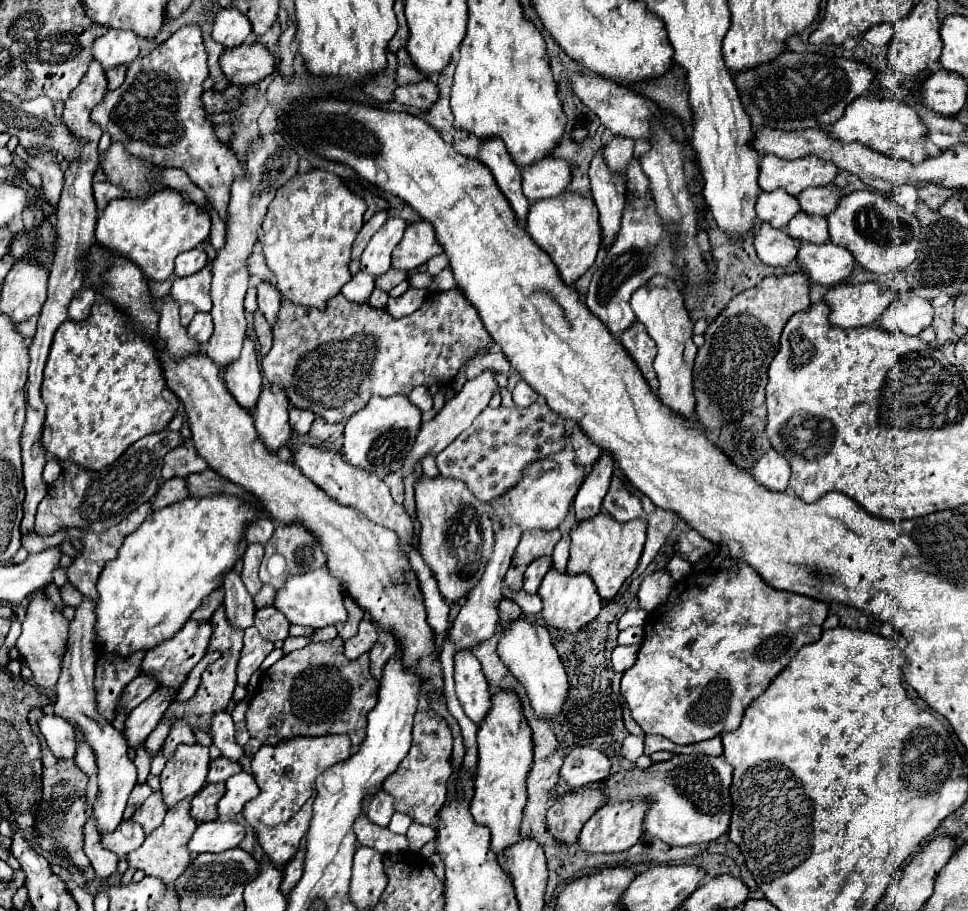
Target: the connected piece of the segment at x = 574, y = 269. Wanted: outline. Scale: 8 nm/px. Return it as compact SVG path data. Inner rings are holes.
M565 193L553 199L541 199L533 203L527 215L525 229L531 235L531 239L557 265L565 285L573 285L593 265L595 255L601 247L601 227L599 227L599 215L593 205L593 199L575 197L573 193Z

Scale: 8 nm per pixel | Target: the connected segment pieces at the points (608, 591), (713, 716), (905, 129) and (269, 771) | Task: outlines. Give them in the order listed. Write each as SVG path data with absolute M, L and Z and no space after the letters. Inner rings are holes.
M599 513L593 519L581 521L571 529L571 557L567 565L569 575L587 573L593 579L595 589L601 599L609 601L621 589L623 581L635 571L643 545L645 545L645 531L647 523L643 519L617 523L611 521L605 513Z
M737 561L737 569L705 571L699 579L679 581L667 603L645 621L645 639L639 647L637 661L621 679L621 693L633 719L645 733L663 735L679 745L699 743L721 731L735 731L745 707L767 689L771 679L785 669L791 657L801 647L819 641L827 611L829 607L823 601L769 587L759 573L743 561Z
M873 95L857 97L853 103L847 105L845 115L835 125L827 127L827 131L843 143L859 141L871 147L873 151L891 155L895 159L905 159L913 165L919 165L929 157L925 151L927 127L923 125L923 121L919 119L913 107L897 99L883 99L883 97L873 97Z
M343 735L327 737L291 737L277 745L263 745L253 761L251 771L261 793L251 799L245 809L245 821L255 829L259 845L275 863L287 863L299 849L312 819L316 798L315 779L331 765L345 761L351 755L351 741ZM300 809L300 810L299 810Z

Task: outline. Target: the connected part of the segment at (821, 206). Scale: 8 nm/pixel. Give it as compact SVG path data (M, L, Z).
M809 187L803 193L799 193L799 207L803 213L809 215L827 215L831 209L835 209L839 197L829 187Z

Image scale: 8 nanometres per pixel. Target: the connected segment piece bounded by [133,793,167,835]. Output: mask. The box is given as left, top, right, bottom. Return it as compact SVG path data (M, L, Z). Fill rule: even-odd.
M153 793L153 795L133 813L133 821L143 827L145 835L149 835L151 831L155 831L155 829L161 825L165 813L167 813L167 807L163 805L161 793Z

